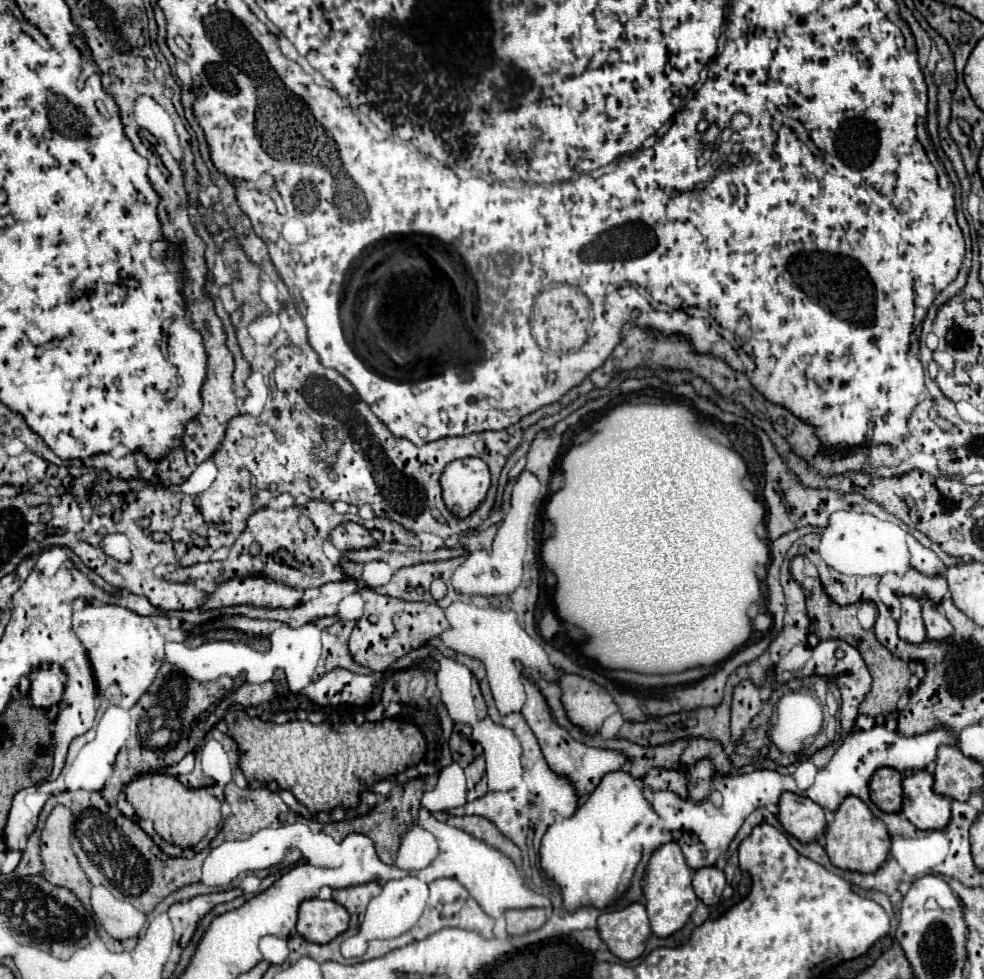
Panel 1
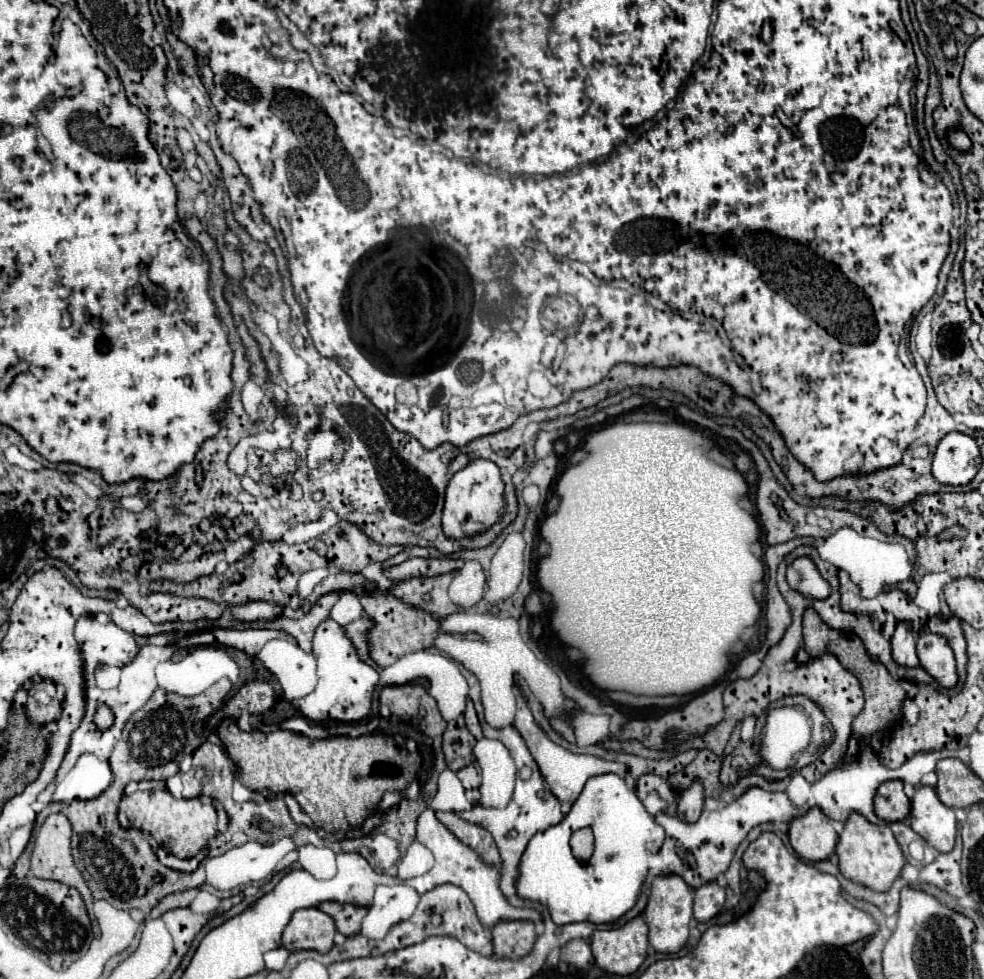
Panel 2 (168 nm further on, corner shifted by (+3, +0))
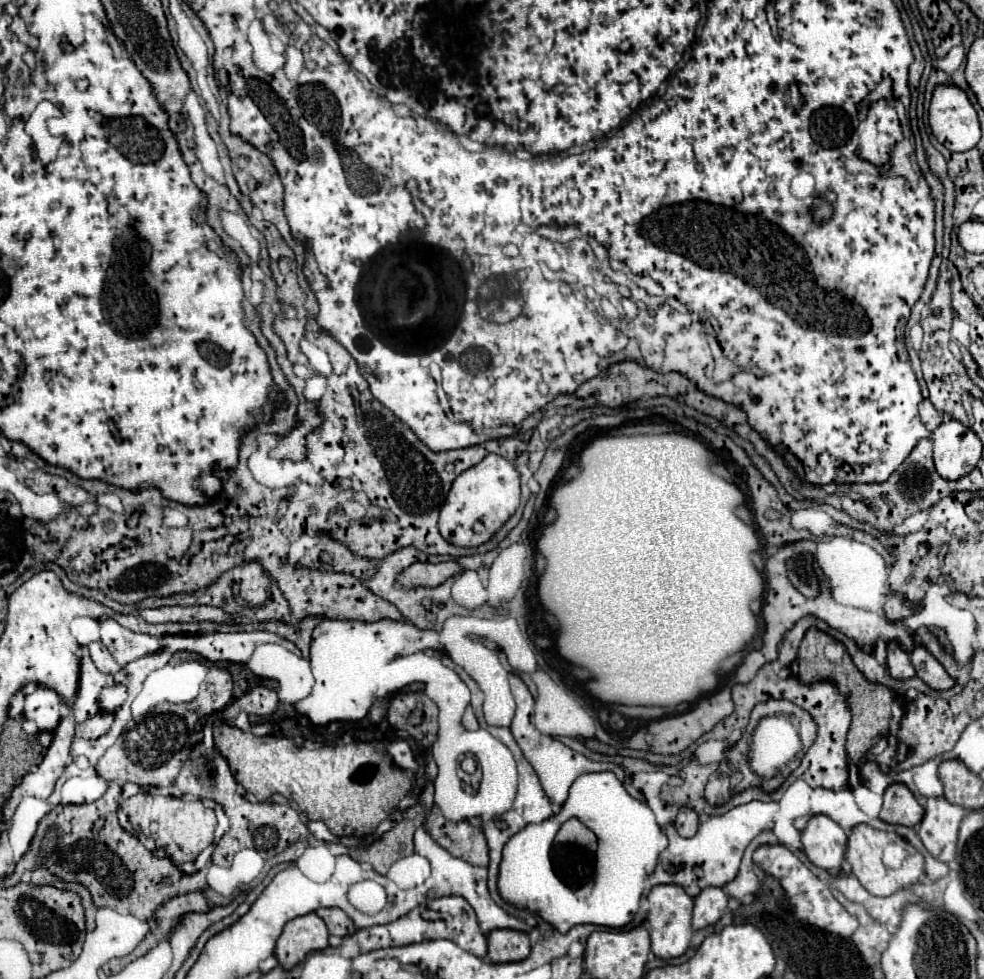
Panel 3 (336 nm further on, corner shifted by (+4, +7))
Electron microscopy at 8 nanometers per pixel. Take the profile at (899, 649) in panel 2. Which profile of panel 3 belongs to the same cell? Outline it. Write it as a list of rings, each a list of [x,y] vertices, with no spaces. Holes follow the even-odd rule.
[[[890,641],[888,643],[888,659],[886,665],[890,669],[890,675],[896,679],[908,679],[914,677],[914,665],[910,665],[910,655],[908,651],[902,649],[902,645],[898,641]]]

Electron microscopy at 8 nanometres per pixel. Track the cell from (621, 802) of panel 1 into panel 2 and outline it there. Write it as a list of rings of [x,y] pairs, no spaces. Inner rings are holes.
[[[593,776],[573,802],[569,814],[559,824],[537,832],[529,840],[519,862],[517,896],[545,904],[557,926],[573,922],[617,922],[635,906],[647,878],[647,856],[657,854],[663,842],[663,828],[647,814],[635,790],[627,788],[621,776]]]

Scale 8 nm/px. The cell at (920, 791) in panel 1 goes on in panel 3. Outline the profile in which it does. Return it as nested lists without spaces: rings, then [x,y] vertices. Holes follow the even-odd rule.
[[[928,797],[922,821],[914,827],[924,847],[938,861],[952,861],[956,855],[958,827],[964,817],[960,805],[948,803],[944,797]]]

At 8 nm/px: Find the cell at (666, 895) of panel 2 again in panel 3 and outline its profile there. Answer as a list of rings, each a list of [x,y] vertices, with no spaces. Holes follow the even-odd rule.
[[[656,885],[648,893],[648,901],[650,901],[650,909],[648,909],[648,917],[646,917],[646,927],[650,931],[654,955],[662,957],[662,959],[680,957],[688,949],[690,937],[692,937],[690,921],[692,921],[694,899],[680,885]]]

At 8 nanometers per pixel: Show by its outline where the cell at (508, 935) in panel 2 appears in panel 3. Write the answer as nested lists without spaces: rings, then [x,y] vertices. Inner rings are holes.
[[[494,929],[488,935],[488,959],[494,963],[522,961],[530,953],[530,937],[524,931]]]

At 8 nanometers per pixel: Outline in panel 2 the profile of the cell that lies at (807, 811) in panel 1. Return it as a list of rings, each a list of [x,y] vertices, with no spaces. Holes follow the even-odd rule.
[[[811,808],[805,816],[795,818],[789,824],[789,840],[793,850],[811,862],[829,860],[835,854],[837,832],[831,826],[831,820],[819,812],[819,808]]]

